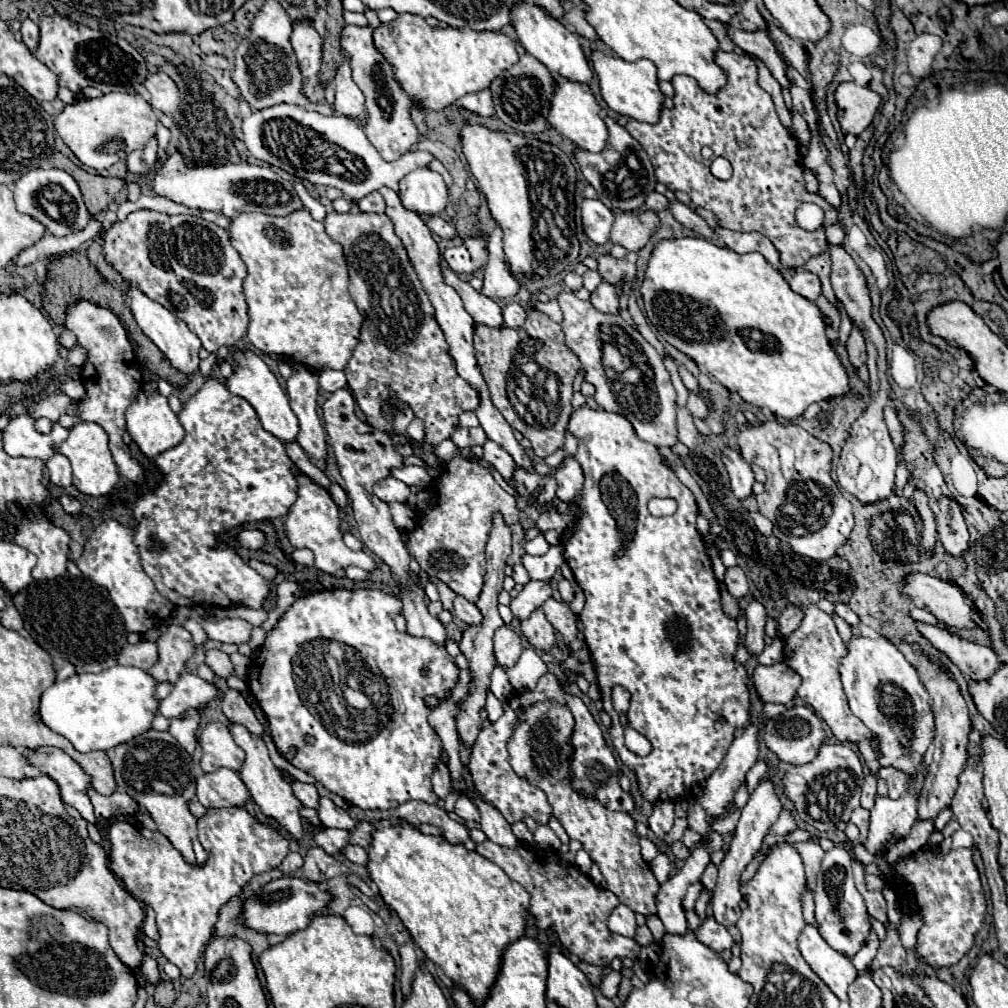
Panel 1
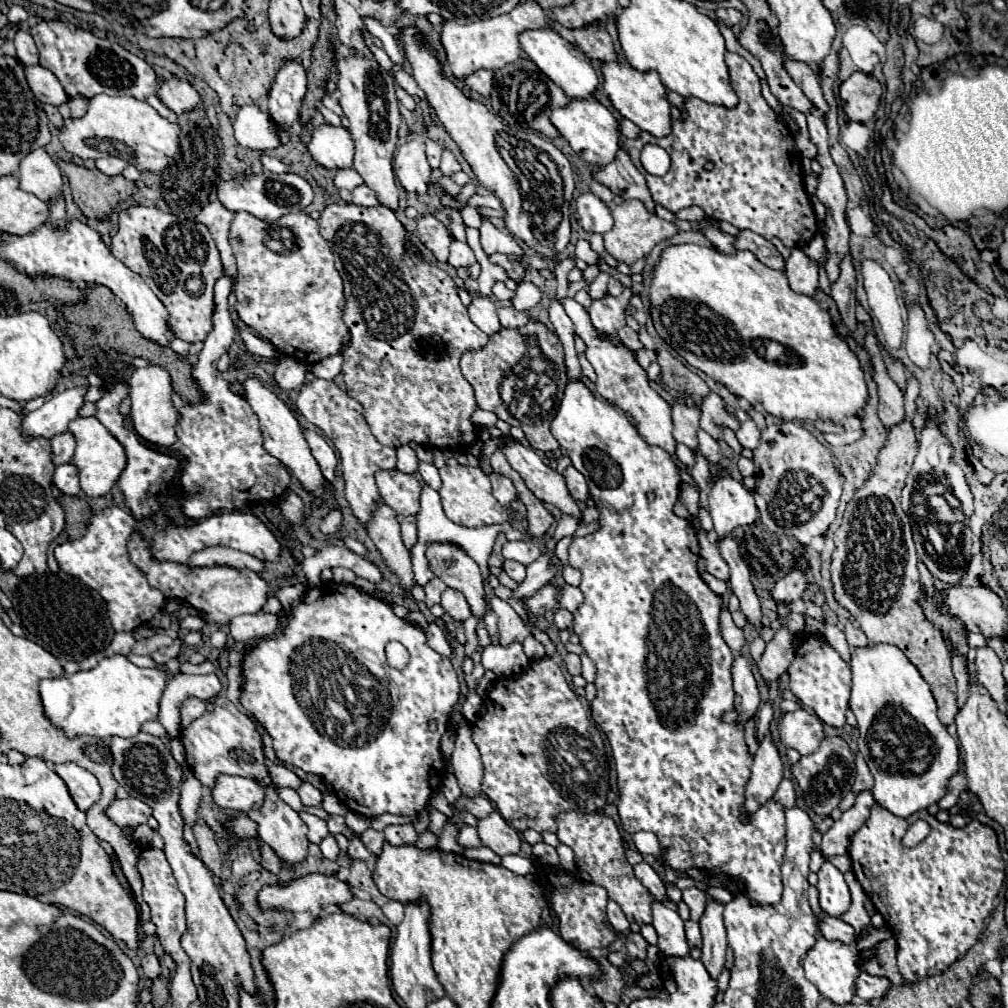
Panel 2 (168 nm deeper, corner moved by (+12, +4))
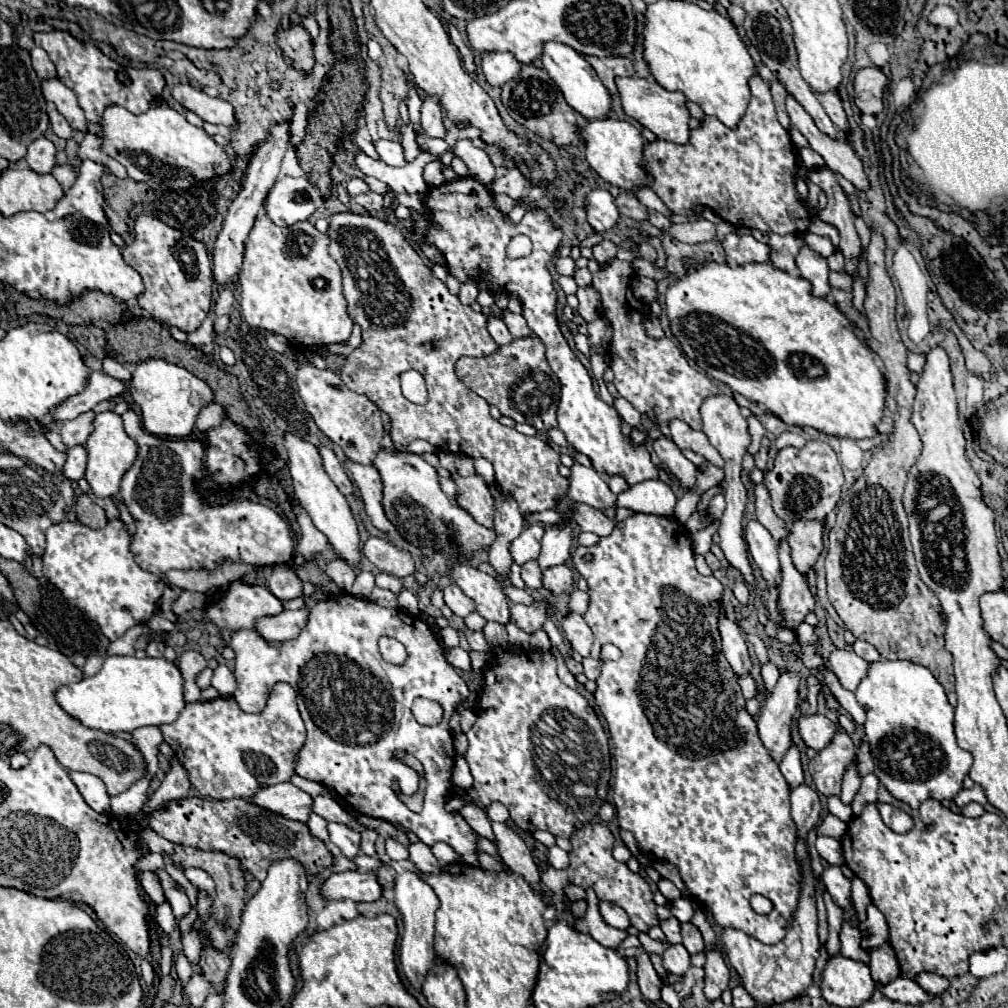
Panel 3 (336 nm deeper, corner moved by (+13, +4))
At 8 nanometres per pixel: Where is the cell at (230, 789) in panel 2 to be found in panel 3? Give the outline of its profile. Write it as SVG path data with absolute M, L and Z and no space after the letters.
M292 783L258 789L258 793L252 797L252 801L256 805L262 805L264 809L270 809L292 821L308 821L308 817L312 813L312 803L314 803L314 799L308 793L300 791Z

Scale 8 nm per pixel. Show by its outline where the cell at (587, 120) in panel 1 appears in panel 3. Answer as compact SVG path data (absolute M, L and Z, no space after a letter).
M592 119L586 123L586 127L580 129L580 137L586 143L586 161L610 185L616 185L626 191L634 191L642 185L652 183L650 175L640 163L646 139L634 125L618 119Z

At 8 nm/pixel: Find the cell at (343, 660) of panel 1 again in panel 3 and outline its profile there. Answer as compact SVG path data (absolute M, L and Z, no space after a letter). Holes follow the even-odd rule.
M344 593L312 607L308 625L296 639L270 643L256 629L250 629L236 631L230 647L236 653L234 675L238 689L234 699L242 711L258 713L258 709L264 709L278 681L294 685L298 707L308 729L308 739L298 753L296 775L334 789L362 815L412 829L428 847L438 841L448 843L460 855L462 863L478 867L476 831L458 811L444 809L452 789L452 765L456 757L448 721L456 703L468 697L468 687L446 661L444 649L422 619L402 609L386 609ZM382 635L406 647L408 659L404 665L392 665L382 659L378 651L378 639ZM358 667L364 673L372 673L378 681L358 681ZM416 697L442 705L444 717L436 727L424 727L414 719L412 701ZM396 751L414 755L422 763L422 773L400 761L394 755ZM394 777L408 795L418 791L420 779L426 779L424 809L420 813L408 811L396 797L392 791Z

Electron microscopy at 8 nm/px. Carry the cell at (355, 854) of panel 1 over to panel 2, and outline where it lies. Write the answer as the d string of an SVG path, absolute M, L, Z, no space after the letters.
M357 837L349 841L347 853L349 853L349 857L351 857L351 859L359 859L359 861L367 861L367 859L369 859L369 855L371 855L371 853L365 849L365 845L361 843L361 839L357 839Z

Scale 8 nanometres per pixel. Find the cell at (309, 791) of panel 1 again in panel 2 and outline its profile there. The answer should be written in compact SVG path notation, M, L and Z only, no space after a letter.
M301 783L297 793L299 793L303 805L307 805L307 807L321 807L321 801L323 801L321 791L315 789L311 783Z

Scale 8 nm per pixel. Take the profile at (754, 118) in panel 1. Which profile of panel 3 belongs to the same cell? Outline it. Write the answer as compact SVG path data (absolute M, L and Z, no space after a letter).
M754 77L750 89L752 99L738 129L726 129L716 117L706 117L702 127L690 133L688 145L668 141L646 145L646 169L654 173L652 189L676 215L692 215L694 205L704 205L736 227L780 235L804 233L810 211L794 191L796 147L776 119L772 95L762 77Z

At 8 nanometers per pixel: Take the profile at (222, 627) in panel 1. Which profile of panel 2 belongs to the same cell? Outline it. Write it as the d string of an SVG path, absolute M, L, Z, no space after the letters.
M239 615L229 623L229 637L233 641L247 641L253 637L267 637L277 631L277 615Z

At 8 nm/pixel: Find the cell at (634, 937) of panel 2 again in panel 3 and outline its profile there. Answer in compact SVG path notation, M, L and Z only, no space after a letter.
M642 953L636 957L638 961L638 985L640 985L640 991L642 991L642 997L650 1003L656 1003L660 999L660 979L650 963L650 957L648 953Z

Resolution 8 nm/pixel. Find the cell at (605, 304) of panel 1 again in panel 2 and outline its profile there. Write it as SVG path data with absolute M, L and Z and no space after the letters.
M605 295L603 299L595 299L589 307L591 323L603 333L621 329L625 325L625 305L627 305L627 295L621 297Z

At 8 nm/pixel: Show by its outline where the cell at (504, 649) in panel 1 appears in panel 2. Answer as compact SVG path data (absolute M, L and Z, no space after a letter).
M493 595L491 609L499 617L497 633L499 633L499 645L501 647L509 647L515 641L521 643L529 635L529 629L525 627L525 623L521 621L521 617L507 605L507 601L501 601L499 597Z

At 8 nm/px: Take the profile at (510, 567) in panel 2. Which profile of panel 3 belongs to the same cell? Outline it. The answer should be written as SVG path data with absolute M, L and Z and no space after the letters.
M528 561L526 565L522 565L522 579L524 579L526 587L530 587L530 589L542 587L542 569L540 569L538 561Z

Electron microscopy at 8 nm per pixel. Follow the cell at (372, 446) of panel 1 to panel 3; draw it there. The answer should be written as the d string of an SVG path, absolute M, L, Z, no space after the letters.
M312 363L298 365L296 383L298 383L298 393L308 413L314 417L322 433L330 437L334 443L338 443L344 449L348 459L364 463L364 465L372 463L384 437L384 427L380 421L378 407L368 397L350 391L338 373L330 369L318 369Z

